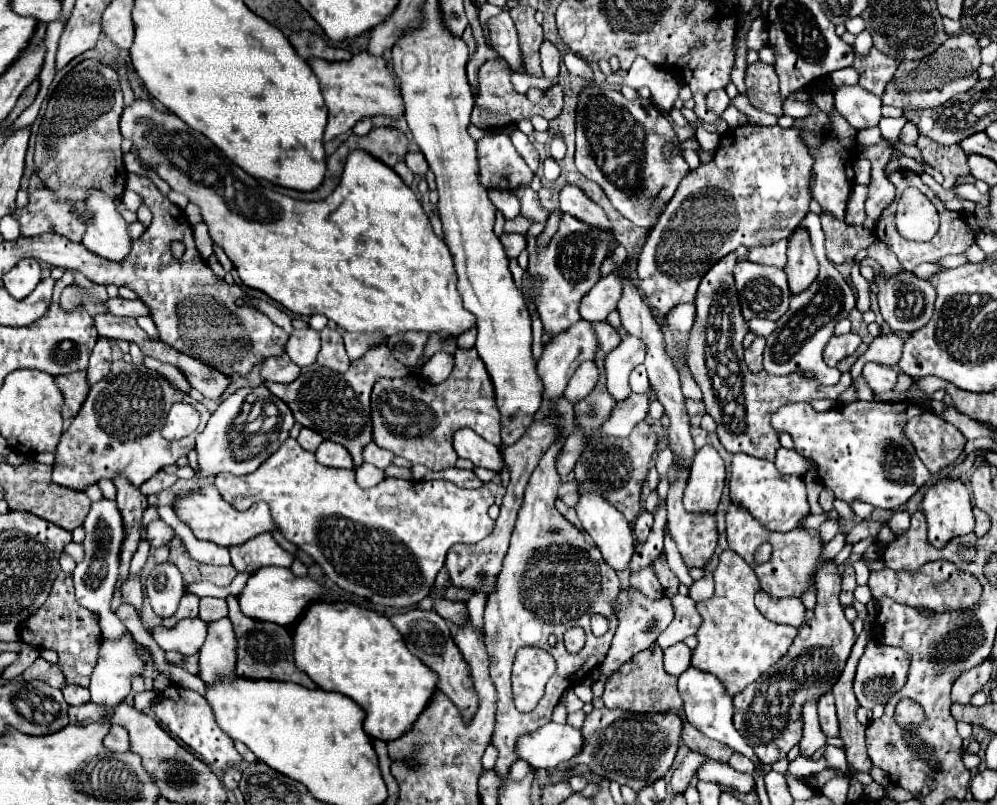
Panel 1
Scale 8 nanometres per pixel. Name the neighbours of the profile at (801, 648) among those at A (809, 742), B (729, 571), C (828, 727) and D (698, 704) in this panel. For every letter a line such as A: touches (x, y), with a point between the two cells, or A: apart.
A: touches (803, 719)
B: touches (769, 667)
C: touches (823, 695)
D: touches (742, 735)

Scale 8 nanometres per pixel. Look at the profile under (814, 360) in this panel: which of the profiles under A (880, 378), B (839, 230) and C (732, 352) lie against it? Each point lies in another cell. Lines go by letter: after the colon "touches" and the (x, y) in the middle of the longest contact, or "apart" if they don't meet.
A: apart
B: touches (824, 244)
C: touches (780, 375)

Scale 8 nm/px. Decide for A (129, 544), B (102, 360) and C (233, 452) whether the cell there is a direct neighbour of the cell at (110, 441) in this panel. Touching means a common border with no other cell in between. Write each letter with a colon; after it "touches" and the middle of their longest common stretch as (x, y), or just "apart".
A: touches (127, 482)
B: touches (104, 376)
C: touches (201, 431)

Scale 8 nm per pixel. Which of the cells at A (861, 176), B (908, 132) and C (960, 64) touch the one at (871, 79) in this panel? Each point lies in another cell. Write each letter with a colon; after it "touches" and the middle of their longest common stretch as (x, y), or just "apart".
A: apart
B: apart
C: touches (891, 79)

